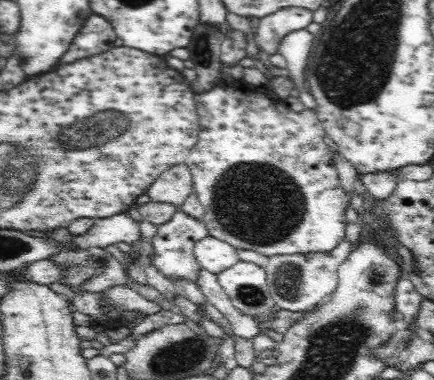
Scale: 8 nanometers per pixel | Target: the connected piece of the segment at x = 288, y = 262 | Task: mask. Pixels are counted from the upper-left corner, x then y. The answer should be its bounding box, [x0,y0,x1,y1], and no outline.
[265,240,352,311]

